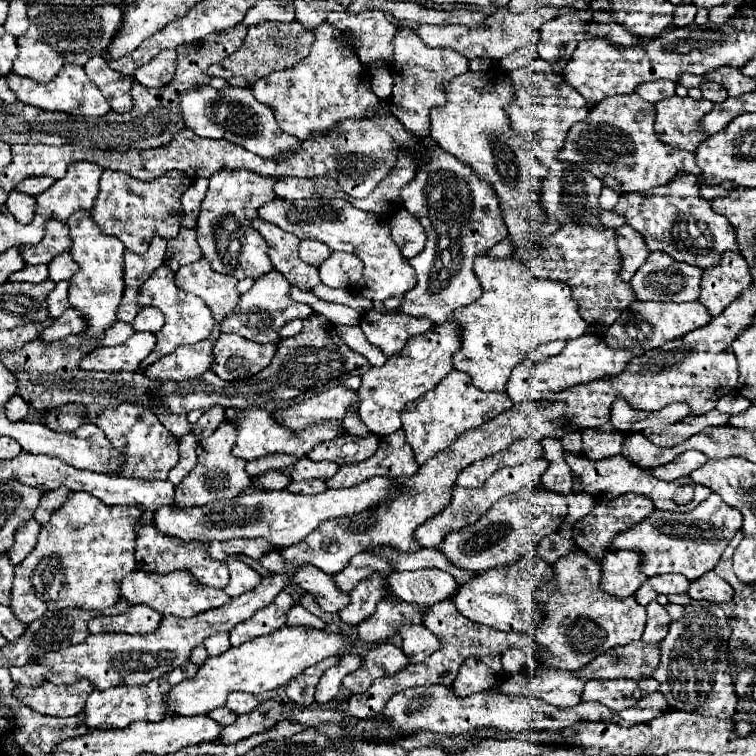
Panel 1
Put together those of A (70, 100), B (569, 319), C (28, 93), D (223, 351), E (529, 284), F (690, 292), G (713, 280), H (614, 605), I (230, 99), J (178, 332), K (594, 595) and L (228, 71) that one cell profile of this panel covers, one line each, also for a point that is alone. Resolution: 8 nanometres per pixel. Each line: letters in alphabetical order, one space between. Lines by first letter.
A C
B E
D
F
G
H K
I
J
L

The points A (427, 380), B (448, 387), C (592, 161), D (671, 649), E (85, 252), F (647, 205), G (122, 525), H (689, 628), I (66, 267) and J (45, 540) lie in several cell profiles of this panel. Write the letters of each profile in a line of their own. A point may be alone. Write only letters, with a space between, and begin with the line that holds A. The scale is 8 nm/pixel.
A
B
C
D H
E
F
G J
I

